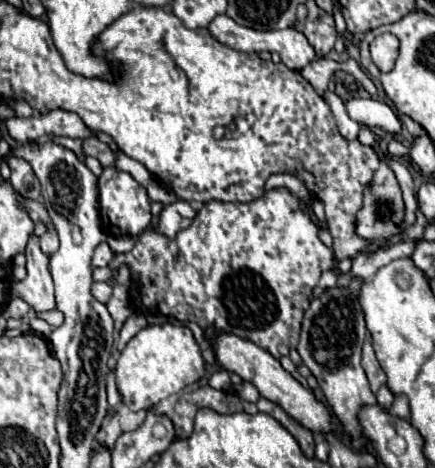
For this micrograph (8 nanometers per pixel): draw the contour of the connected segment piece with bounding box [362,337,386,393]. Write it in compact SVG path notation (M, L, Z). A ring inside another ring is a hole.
M370 337L364 341L364 349L362 349L362 367L368 375L368 381L372 385L372 393L376 393L384 383L386 383L386 373L382 371L376 355L374 355L374 347L370 343Z

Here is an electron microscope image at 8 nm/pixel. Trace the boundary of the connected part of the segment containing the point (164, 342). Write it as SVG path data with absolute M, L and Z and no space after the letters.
M172 323L150 325L140 329L120 353L116 365L116 385L120 389L122 401L132 411L140 411L152 409L158 405L158 401L188 387L190 383L196 383L204 371L202 349L188 327L178 327Z

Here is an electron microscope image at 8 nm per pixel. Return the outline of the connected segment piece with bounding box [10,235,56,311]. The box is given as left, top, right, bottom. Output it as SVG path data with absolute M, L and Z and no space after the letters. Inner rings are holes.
M30 235L30 243L26 243L26 269L28 277L10 287L12 297L24 299L34 311L50 311L56 307L54 303L54 283L48 271L48 257L40 249L40 239Z

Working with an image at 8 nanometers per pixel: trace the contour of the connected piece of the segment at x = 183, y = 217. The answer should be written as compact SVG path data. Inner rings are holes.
M176 201L160 211L156 231L166 235L168 239L174 239L178 231L186 229L192 223L194 215L196 215L196 211L186 201Z

